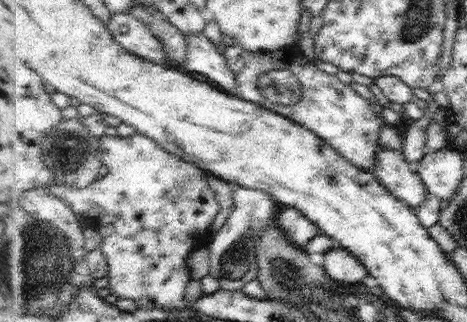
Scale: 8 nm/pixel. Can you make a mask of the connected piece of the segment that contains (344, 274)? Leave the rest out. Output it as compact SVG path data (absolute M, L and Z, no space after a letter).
M336 247L321 258L330 277L345 283L359 283L370 274L365 263L348 249Z

